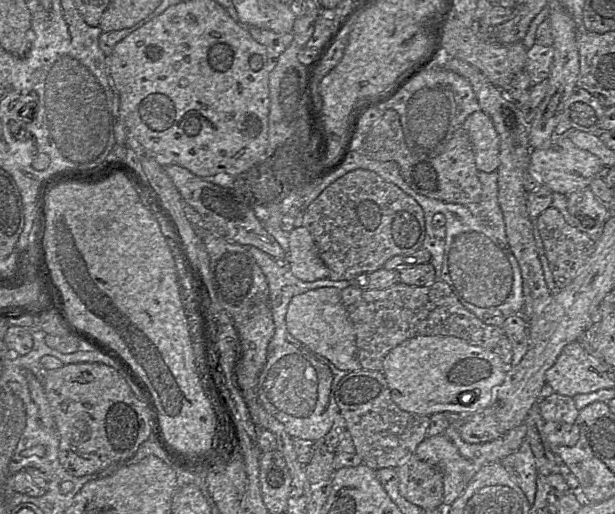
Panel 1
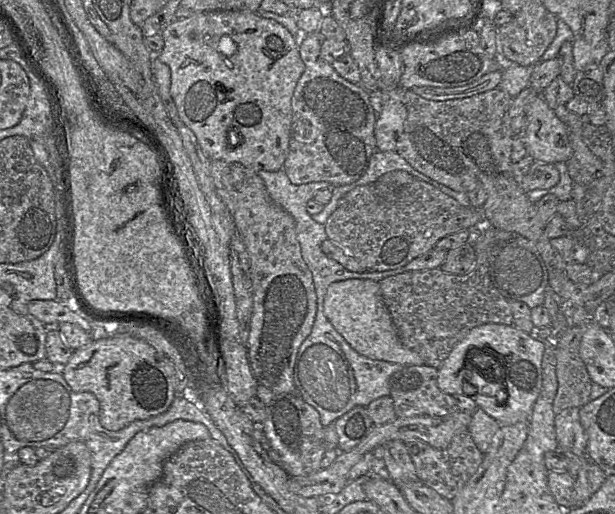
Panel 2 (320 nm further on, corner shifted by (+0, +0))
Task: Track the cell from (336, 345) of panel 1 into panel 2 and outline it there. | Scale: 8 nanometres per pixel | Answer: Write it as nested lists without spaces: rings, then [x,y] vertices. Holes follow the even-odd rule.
[[[348,279],[332,283],[324,297],[323,312],[333,327],[361,355],[403,366],[425,365],[418,353],[401,343],[391,315],[383,302],[378,282]]]

